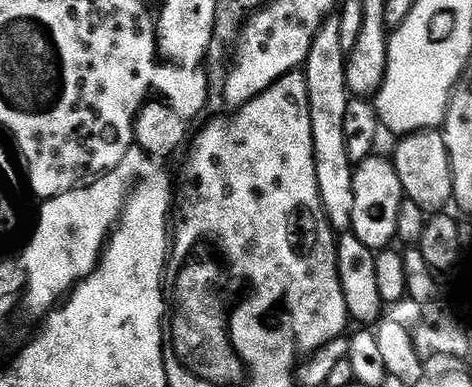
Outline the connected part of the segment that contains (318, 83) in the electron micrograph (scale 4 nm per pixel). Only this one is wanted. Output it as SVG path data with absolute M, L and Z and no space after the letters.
M337 16L325 19L311 44L309 58L303 65L305 84L309 93L309 112L313 129L313 152L317 165L317 183L325 217L334 231L348 231L352 224L355 193L352 191L354 163L347 156L345 116L351 101L349 87L345 84L347 58L340 46L340 20Z

